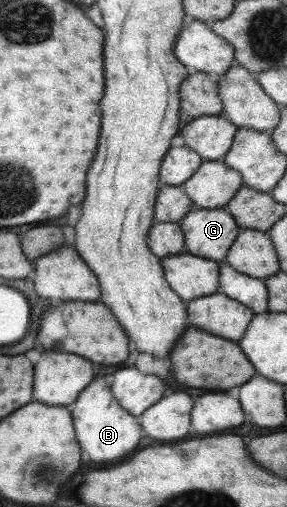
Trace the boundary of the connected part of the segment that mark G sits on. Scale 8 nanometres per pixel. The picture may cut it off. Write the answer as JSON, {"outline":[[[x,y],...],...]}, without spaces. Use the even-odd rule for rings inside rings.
{"outline":[[[193,208],[179,220],[185,252],[217,263],[224,262],[240,227],[225,208]]]}

